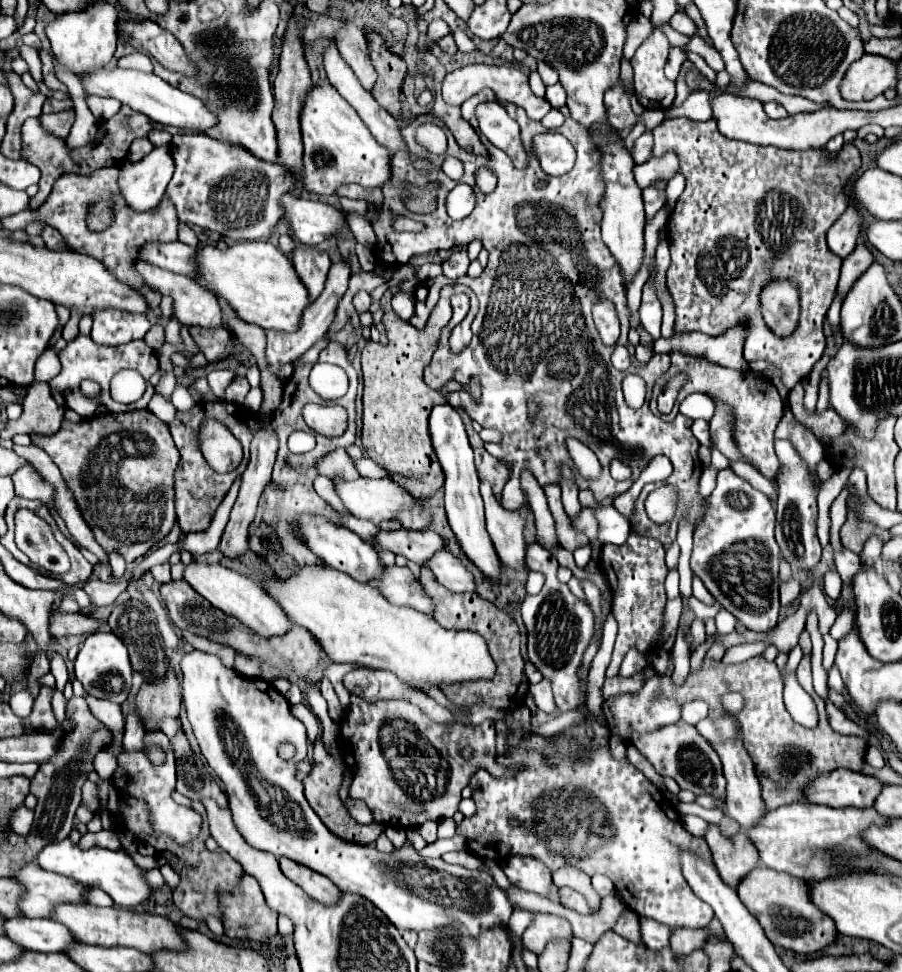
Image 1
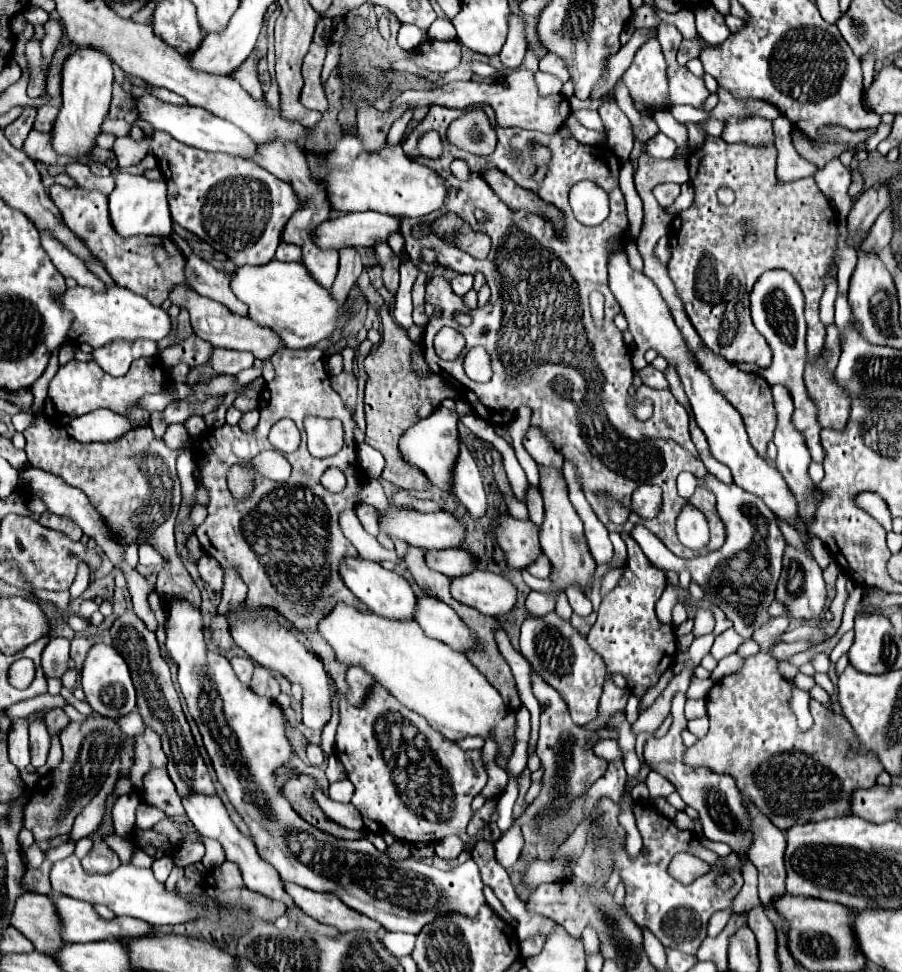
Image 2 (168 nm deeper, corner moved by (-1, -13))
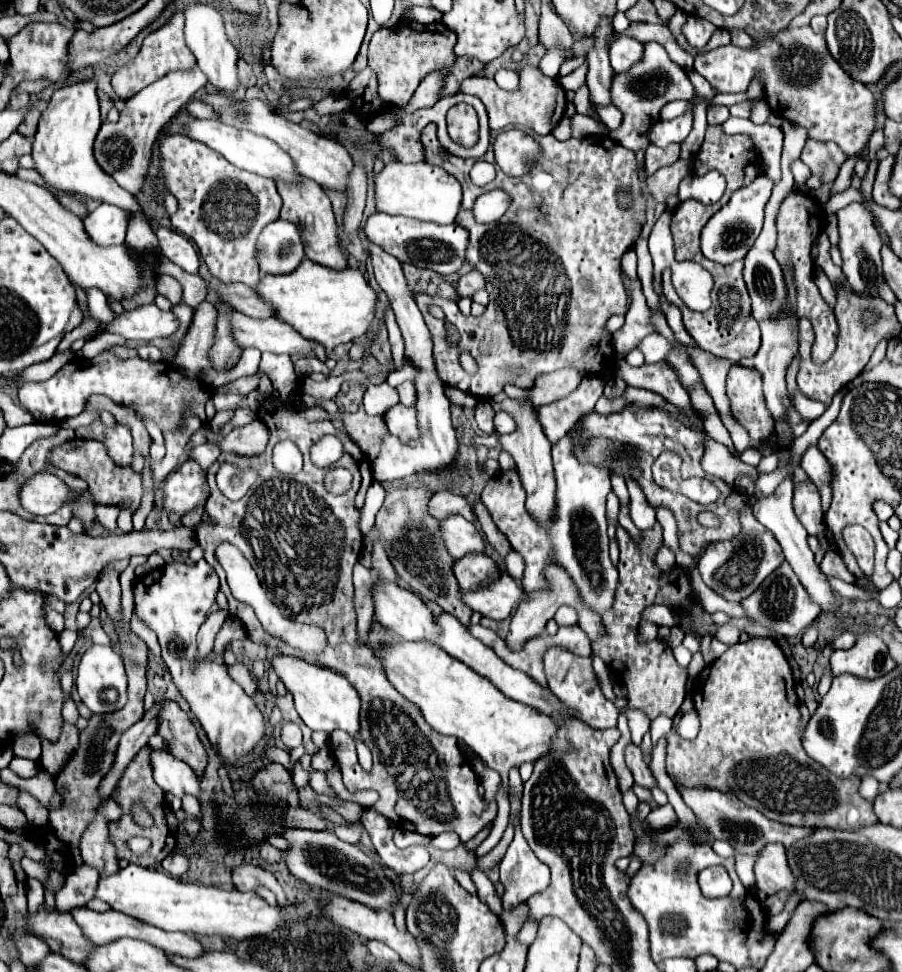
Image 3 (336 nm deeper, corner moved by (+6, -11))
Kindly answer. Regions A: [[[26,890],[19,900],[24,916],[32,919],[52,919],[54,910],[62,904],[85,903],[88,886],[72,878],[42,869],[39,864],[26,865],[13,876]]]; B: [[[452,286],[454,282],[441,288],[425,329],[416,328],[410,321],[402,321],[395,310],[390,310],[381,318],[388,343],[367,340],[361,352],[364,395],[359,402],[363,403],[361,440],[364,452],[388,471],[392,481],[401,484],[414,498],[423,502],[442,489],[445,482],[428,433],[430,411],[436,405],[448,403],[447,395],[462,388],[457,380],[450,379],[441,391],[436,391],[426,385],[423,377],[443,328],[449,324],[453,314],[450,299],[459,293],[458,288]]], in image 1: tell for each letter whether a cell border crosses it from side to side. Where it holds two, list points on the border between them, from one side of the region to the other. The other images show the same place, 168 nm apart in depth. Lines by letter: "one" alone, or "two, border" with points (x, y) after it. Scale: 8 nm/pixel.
A: one
B: one

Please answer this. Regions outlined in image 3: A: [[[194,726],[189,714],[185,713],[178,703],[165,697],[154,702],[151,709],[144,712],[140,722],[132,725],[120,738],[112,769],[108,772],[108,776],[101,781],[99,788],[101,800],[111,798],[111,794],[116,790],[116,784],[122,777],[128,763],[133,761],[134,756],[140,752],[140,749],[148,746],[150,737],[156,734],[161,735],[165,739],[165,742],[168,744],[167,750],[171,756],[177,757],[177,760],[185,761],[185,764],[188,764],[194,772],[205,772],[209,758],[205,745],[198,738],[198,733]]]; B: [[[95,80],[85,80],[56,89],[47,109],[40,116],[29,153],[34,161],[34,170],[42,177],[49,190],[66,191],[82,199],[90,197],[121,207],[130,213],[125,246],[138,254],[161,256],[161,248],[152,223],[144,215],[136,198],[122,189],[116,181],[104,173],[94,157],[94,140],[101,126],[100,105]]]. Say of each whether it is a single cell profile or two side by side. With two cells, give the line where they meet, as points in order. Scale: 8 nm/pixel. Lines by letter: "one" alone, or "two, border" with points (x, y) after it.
A: two, border (160, 700), (158, 717), (157, 733)
B: one

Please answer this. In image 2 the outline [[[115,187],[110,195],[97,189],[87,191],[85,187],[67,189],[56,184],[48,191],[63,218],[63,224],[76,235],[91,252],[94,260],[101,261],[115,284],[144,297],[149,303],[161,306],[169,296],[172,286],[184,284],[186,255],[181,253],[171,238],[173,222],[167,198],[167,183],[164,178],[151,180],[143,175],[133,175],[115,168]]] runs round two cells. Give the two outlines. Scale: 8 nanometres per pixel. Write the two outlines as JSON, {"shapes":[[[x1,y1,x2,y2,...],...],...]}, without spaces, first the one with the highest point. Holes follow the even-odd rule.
{"shapes":[[[115,168,113,173,115,187,108,195,108,207,111,223,116,234,122,238,135,235,171,236,173,222,167,198,167,183,164,178,151,180,143,175,133,175]],[[56,184,48,193,61,213,63,224,85,244,94,260,101,261,115,284,144,297,155,306,166,301,172,286,184,284,186,255,181,253,173,238,149,235,122,238,112,226,108,196,97,189,67,189]]]}

